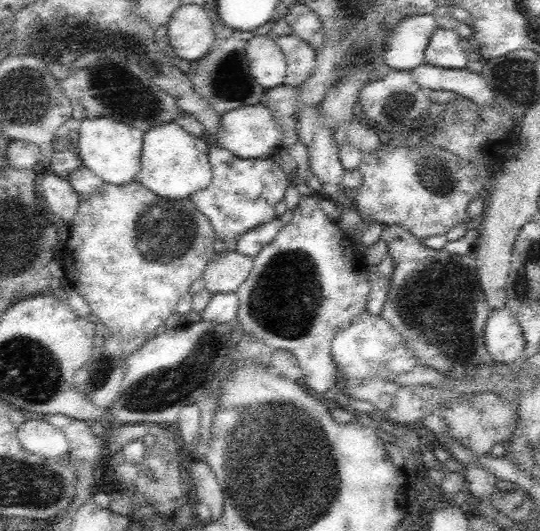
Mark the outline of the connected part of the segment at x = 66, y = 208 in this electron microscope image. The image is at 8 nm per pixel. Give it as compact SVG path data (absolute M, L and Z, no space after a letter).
M47 171L40 191L47 199L49 209L62 219L65 225L70 225L80 206L80 195L73 189L70 181Z

